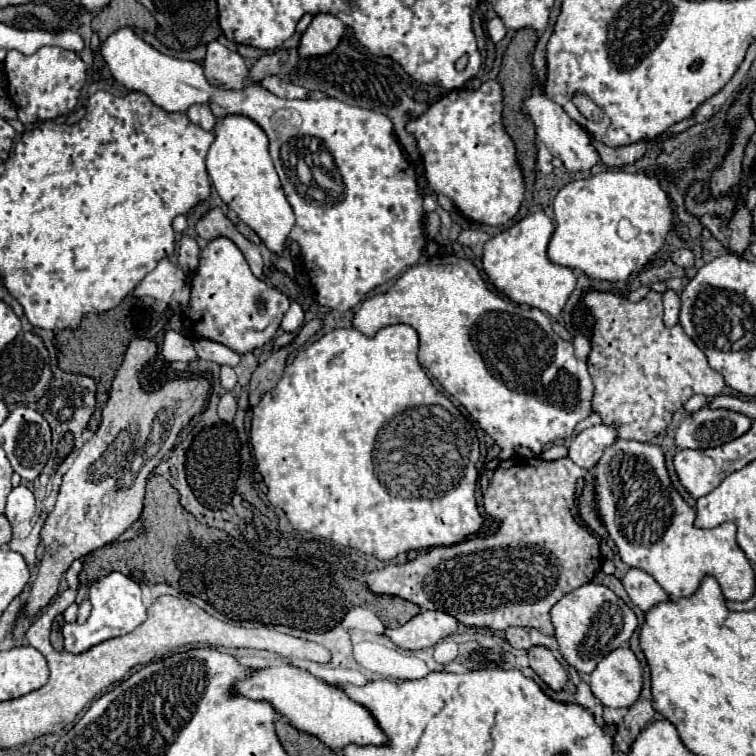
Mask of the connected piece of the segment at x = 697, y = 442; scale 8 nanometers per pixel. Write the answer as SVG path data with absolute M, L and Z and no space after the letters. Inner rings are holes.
M702 408L688 414L676 428L678 448L714 448L736 440L752 426L752 420L732 410Z

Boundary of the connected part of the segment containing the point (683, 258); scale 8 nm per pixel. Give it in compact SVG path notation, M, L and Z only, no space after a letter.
M688 248L676 250L676 252L672 254L672 262L674 262L676 266L690 268L690 266L694 266L694 254L692 254L692 250L688 250Z

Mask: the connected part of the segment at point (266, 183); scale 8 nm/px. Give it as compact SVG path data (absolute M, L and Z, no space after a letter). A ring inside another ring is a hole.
M246 116L222 118L214 128L214 134L216 140L208 150L206 168L218 196L238 214L244 224L248 224L260 236L270 252L282 254L288 248L288 234L294 226L294 210L286 200L268 154L268 136Z

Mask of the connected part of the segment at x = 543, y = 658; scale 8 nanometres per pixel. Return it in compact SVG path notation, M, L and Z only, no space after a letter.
M534 646L528 650L528 658L530 658L530 668L540 676L542 682L548 684L548 688L560 692L566 686L568 674L562 668L562 664L554 658L552 650L544 646Z

